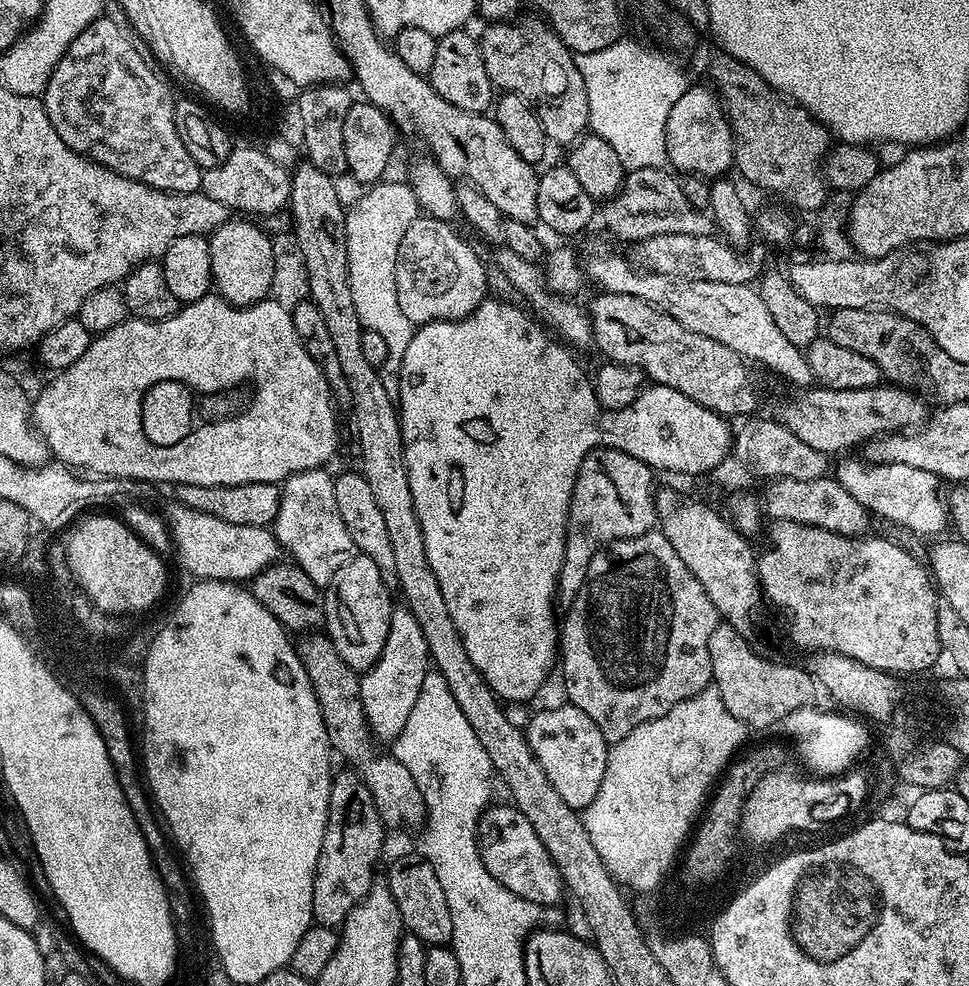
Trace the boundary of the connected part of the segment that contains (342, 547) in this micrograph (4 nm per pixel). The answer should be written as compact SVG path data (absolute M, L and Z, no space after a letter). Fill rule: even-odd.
M311 468L299 472L283 481L280 489L280 505L275 520L270 525L277 544L285 553L289 552L294 561L315 584L327 586L330 578L338 574L342 566L346 566L357 555L354 542L350 538L350 530L346 530L346 522L342 522L342 514L338 514L338 502L334 502L334 476L324 468Z

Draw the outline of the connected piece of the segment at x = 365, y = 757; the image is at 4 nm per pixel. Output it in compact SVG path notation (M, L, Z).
M304 634L299 640L300 661L318 698L318 710L322 710L326 738L333 753L337 757L345 756L352 763L349 765L358 769L364 784L370 790L372 801L376 803L376 809L380 811L381 820L389 829L416 827L419 829L426 820L424 795L418 782L414 782L414 774L410 774L410 770L406 770L402 762L398 762L396 757L387 751L376 752L377 745L368 728L366 714L362 710L360 676L344 661L342 654L338 654L327 634Z

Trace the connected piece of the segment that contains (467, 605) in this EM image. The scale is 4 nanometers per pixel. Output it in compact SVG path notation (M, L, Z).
M484 299L466 318L422 324L413 331L410 346L406 346L406 358L402 358L398 415L400 433L404 439L404 461L408 467L410 494L414 498L414 510L422 526L426 558L430 558L430 566L438 578L438 586L442 586L442 598L446 598L450 618L454 618L460 640L466 646L466 654L470 654L470 662L474 662L474 666L497 697L501 701L509 702L508 700L530 699L543 686L544 679L552 672L552 667L555 664L557 667L558 616L556 620L552 613L552 600L554 604L558 596L560 567L564 561L564 538L568 527L568 508L572 505L576 475L586 454L594 451L596 442L606 440L602 438L602 432L608 432L608 412L596 403L596 389L589 373L587 376L580 369L579 362L571 356L573 353L559 339L549 335L527 311L524 313L522 309L515 308L504 300L492 299Z

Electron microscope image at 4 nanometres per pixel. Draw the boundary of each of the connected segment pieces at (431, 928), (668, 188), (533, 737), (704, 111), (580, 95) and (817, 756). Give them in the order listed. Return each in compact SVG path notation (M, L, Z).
M419 854L398 857L388 868L386 883L390 894L394 894L401 925L411 935L428 946L444 946L451 941L452 923L446 890L442 890L442 882L438 882L438 874L434 874L434 866L430 866L428 860Z
M667 167L631 169L625 175L619 192L603 205L602 220L604 216L605 226L618 239L633 242L649 240L658 234L713 235L714 221L711 215L692 205L690 198L686 198L681 181L676 181L671 174Z
M567 702L561 704L561 708L542 709L526 724L528 745L534 752L534 758L538 758L538 766L546 770L550 786L562 794L566 806L583 810L594 802L602 786L610 745L590 714L582 714L582 710Z
M689 86L674 102L670 118L666 118L666 154L673 169L681 168L684 174L701 178L720 178L734 164L734 141L728 115L719 96L711 87Z
M521 15L519 18L513 18L507 22L489 23L485 27L488 29L482 34L479 33L478 36L482 62L486 62L486 74L490 78L493 89L499 90L501 93L518 94L532 107L538 122L542 122L542 130L553 145L571 146L590 128L586 82L582 82L582 74L576 65L576 56L557 38L555 32L539 15L531 15Z
M804 705L785 717L772 721L769 731L786 734L798 743L798 752L811 773L819 777L835 777L850 772L870 746L870 732L861 719L844 712L826 712L816 706Z

